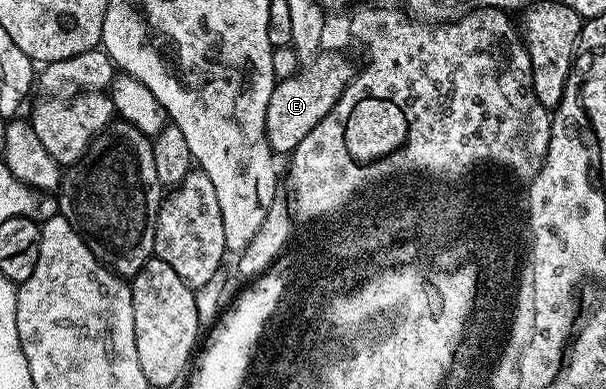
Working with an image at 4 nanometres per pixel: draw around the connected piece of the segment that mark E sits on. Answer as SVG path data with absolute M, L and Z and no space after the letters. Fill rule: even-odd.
M325 49L315 60L288 78L277 81L265 110L265 136L271 151L289 155L303 141L309 130L315 128L339 100L340 94L353 80L354 66L336 50Z

